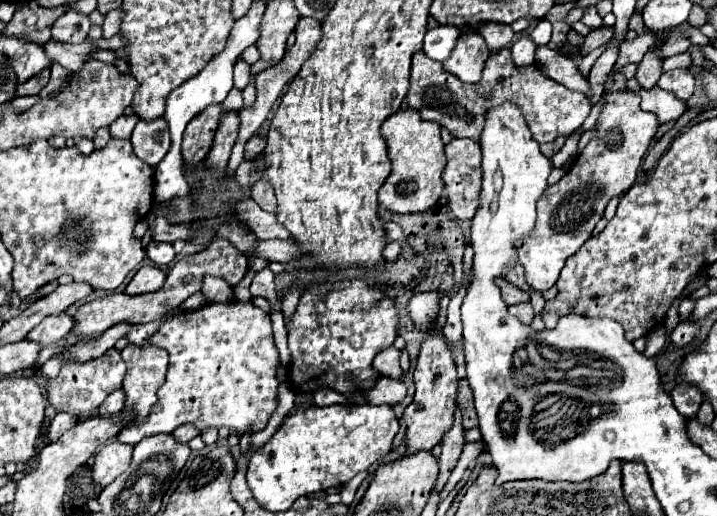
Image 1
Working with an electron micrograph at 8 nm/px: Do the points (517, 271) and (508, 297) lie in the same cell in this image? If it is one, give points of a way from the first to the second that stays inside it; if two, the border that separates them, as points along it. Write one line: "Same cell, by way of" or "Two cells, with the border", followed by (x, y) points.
Two cells, with the border (505, 278), (509, 283), (515, 285), (515, 287), (518, 287), (519, 289), (522, 289), (523, 291), (526, 291), (530, 294)

